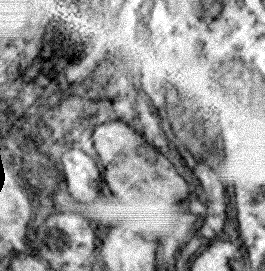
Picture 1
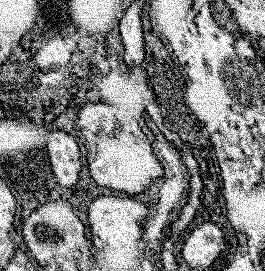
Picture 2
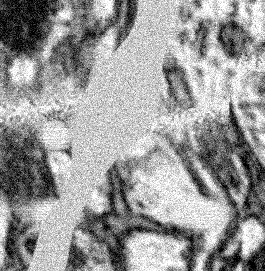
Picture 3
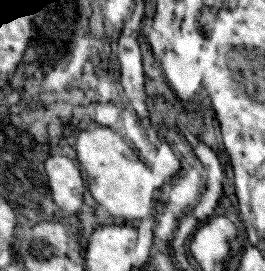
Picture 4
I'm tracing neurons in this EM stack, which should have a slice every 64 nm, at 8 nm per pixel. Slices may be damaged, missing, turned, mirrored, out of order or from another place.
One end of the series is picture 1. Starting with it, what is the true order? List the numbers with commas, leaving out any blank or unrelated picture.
1, 4, 3, 2

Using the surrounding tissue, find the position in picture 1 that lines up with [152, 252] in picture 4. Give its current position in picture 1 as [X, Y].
[152, 270]

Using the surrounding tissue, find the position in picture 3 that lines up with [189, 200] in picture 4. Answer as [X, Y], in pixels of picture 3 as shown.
[222, 243]

